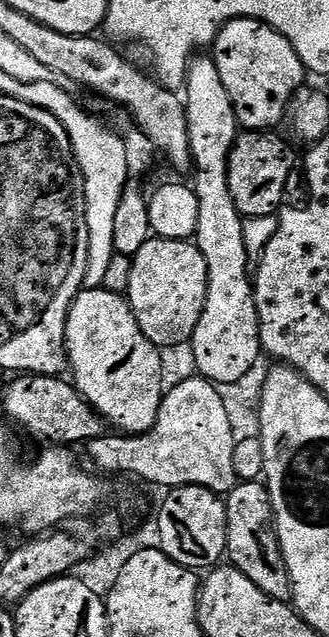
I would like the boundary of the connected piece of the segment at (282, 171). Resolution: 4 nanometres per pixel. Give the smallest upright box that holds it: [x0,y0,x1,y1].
[228,130,294,217]

